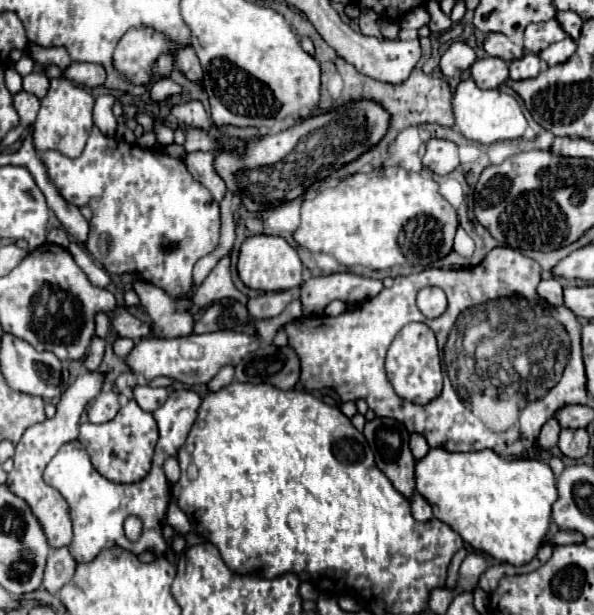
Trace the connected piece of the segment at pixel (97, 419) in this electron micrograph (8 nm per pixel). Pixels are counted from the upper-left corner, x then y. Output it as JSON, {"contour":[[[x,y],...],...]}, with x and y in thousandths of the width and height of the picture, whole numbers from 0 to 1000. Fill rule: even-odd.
{"contour":[[[170,637],[157,657],[150,660],[150,683],[157,689],[173,689],[184,686],[187,680],[194,680],[200,667],[200,654],[197,654],[197,641],[194,637]]]}

